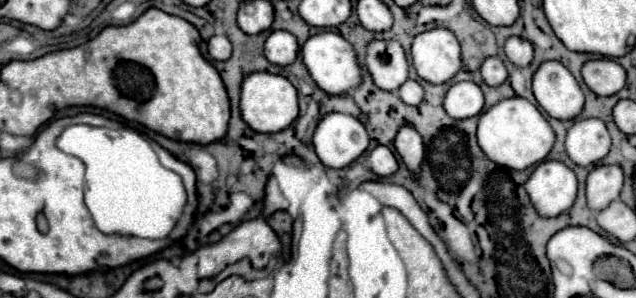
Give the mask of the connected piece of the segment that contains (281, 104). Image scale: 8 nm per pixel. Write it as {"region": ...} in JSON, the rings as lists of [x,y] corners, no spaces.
{"region":[[[251,73],[241,85],[241,117],[257,133],[277,133],[297,119],[297,89],[283,77],[271,73]]]}

